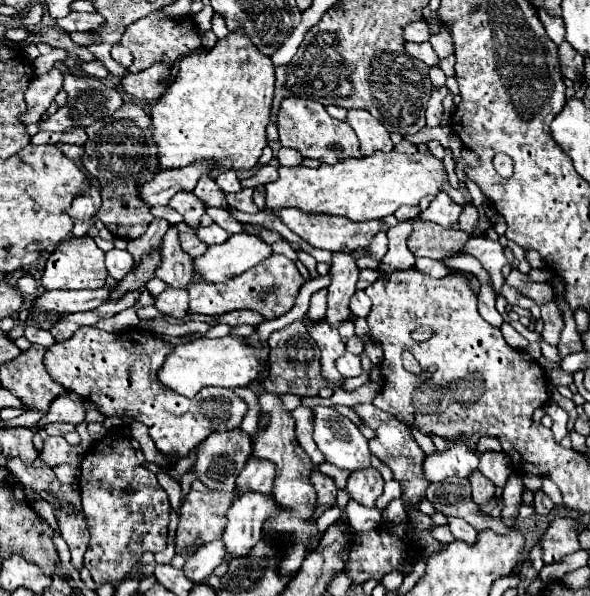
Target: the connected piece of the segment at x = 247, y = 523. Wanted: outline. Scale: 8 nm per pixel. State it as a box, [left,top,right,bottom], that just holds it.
[223,493,275,561]

